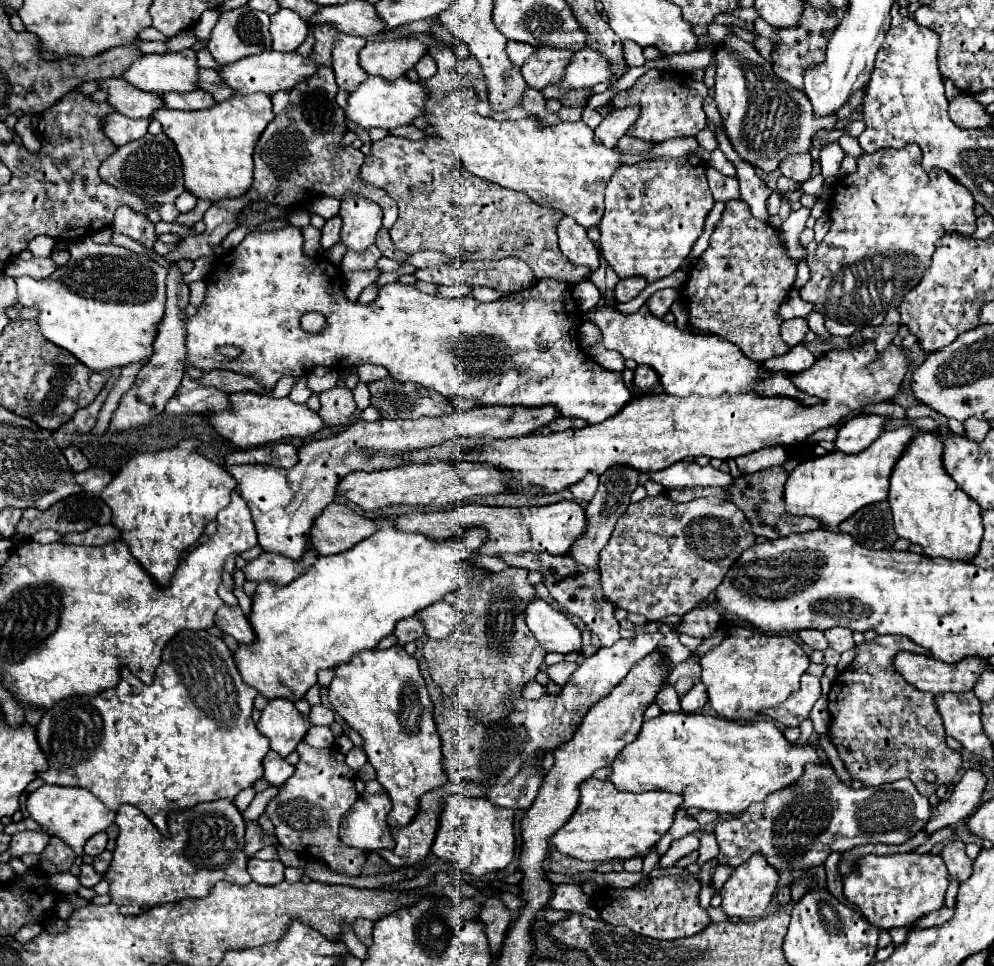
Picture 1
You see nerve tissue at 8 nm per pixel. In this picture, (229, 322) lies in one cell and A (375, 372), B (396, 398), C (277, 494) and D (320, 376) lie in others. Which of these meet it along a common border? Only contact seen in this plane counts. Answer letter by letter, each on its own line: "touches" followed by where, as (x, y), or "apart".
A: touches (375, 364)
B: touches (421, 385)
C: touches (522, 406)
D: touches (323, 365)

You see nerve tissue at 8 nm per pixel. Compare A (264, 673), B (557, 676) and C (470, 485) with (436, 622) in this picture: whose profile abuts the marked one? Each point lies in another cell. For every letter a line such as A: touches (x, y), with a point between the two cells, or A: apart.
A: touches (428, 605)
B: apart
C: apart

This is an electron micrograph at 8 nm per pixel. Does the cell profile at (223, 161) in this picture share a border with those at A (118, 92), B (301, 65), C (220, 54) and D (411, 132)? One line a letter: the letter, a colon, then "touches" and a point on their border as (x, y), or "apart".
A: touches (157, 109)
B: touches (254, 93)
C: apart
D: apart

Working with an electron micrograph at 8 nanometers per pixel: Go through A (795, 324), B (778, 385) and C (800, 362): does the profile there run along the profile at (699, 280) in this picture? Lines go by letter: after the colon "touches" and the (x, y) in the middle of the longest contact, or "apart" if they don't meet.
A: touches (781, 337)
B: touches (737, 347)
C: touches (776, 355)

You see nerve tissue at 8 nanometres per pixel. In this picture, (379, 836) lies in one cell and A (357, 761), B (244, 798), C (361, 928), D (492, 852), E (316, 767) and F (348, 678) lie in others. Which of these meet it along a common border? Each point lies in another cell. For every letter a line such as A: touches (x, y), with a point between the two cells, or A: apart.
A: apart
B: apart
C: apart
D: apart
E: touches (339, 828)
F: touches (391, 808)

